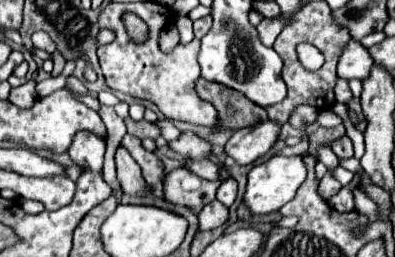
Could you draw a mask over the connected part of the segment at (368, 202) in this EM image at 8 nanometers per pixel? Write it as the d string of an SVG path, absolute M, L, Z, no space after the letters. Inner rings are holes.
M358 187L352 190L355 199L355 208L358 212L365 214L373 222L379 218L378 206L367 196L364 195Z

